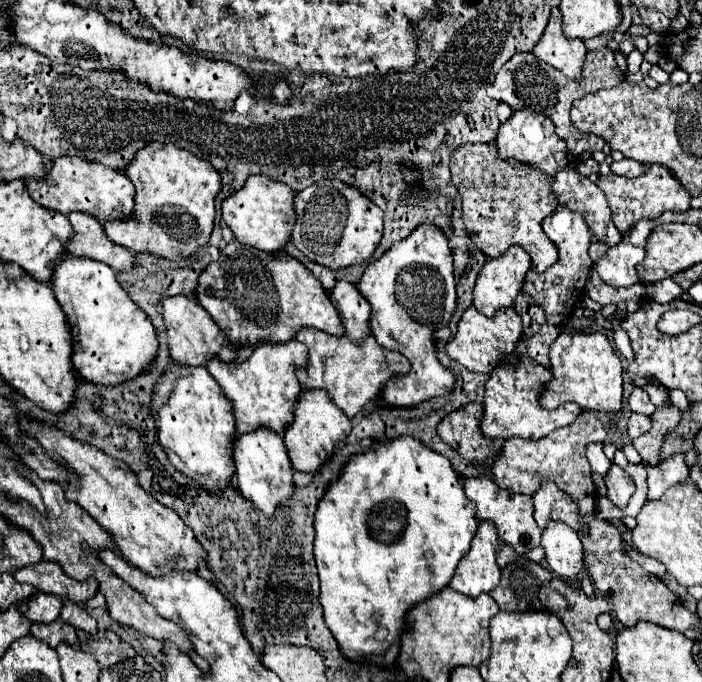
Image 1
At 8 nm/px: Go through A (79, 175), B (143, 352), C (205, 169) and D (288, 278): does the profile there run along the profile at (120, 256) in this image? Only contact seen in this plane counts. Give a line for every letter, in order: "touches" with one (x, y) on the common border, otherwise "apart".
A: touches (88, 214)
B: touches (93, 259)
C: touches (116, 243)
D: apart

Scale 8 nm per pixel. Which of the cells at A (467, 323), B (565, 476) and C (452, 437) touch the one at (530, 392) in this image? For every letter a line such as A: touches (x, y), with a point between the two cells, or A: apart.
A: touches (498, 365)
B: touches (547, 434)
C: touches (481, 428)

